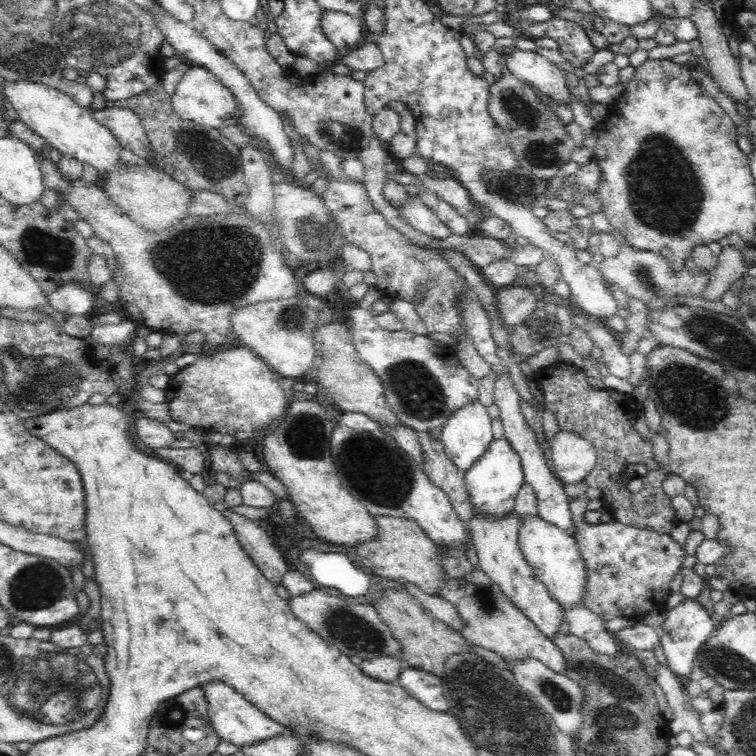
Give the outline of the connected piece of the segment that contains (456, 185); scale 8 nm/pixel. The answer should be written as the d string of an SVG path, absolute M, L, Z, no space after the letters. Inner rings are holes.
M422 173L417 177L427 185L429 190L435 192L442 200L450 203L463 217L476 206L471 198L470 191L456 178L440 179L439 177L428 176L427 173Z

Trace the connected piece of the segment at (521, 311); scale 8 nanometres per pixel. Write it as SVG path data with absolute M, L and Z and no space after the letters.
M508 286L494 291L498 315L505 324L518 326L532 321L537 299L528 287Z

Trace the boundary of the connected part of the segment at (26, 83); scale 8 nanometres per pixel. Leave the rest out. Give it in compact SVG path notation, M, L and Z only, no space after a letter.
M4 79L1 96L10 102L19 120L27 124L46 144L56 148L62 156L75 158L95 168L99 177L118 166L122 147L110 129L94 120L91 111L79 106L68 94L29 79Z

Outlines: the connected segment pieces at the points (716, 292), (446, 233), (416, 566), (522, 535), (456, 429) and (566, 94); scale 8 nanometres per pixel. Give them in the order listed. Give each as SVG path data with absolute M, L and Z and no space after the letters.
M726 246L719 255L716 266L710 270L710 282L702 290L702 300L720 301L729 286L747 271L746 257L734 246Z
M418 194L409 196L401 207L397 206L397 211L402 220L422 234L427 234L440 241L452 235L448 227L434 214L434 211L422 203Z
M379 515L374 517L374 521L374 539L367 539L366 542L352 546L356 548L358 562L382 578L396 580L400 584L414 584L423 592L438 595L444 572L440 565L437 544L428 538L428 535L413 519Z
M539 515L520 518L522 526L518 528L518 545L534 575L548 588L548 593L564 611L583 606L582 596L587 592L587 571L575 538L571 533L544 521Z
M479 400L458 409L439 435L447 458L464 474L490 450L494 440L491 418Z
M514 50L503 63L518 80L524 81L547 97L554 99L556 108L570 105L572 94L565 72L537 52Z

